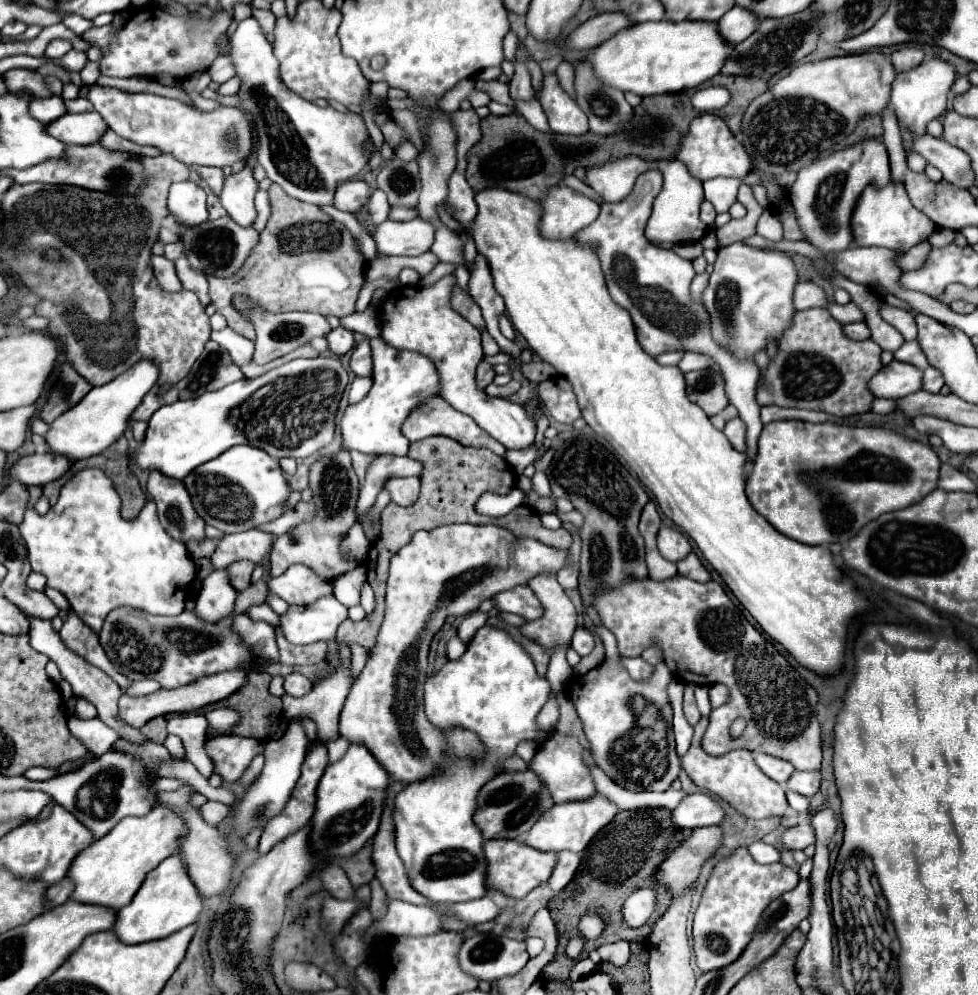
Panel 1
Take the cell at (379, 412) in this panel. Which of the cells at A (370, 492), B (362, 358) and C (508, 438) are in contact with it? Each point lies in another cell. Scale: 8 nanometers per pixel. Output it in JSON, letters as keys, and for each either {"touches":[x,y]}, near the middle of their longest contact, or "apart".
{"A":{"touches":[391,454]},"B":{"touches":[371,357]},"C":{"touches":[418,353]}}

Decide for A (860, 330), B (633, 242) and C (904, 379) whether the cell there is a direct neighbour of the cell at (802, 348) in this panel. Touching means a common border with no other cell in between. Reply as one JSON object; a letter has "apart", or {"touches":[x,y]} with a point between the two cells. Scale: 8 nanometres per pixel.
{"A":{"touches":[853,339]},"B":{"touches":[756,398]},"C":{"touches":[870,379]}}

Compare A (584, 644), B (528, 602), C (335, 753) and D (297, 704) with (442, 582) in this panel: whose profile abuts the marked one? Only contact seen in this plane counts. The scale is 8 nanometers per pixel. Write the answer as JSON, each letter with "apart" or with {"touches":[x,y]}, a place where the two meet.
{"A":{"touches":[572,635]},"B":{"touches":[532,593]},"C":{"touches":[345,738]},"D":{"touches":[342,708]}}

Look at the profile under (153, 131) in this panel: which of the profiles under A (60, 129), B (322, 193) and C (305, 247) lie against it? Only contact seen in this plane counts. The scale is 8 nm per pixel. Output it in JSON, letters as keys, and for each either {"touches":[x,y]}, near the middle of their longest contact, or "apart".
{"A":{"touches":[102,117]},"B":{"touches":[253,127]},"C":"apart"}

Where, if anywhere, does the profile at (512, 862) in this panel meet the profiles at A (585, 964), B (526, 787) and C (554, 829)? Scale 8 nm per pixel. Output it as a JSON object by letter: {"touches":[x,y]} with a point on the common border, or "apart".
{"A":"apart","B":{"touches":[502,838]},"C":{"touches":[536,849]}}

